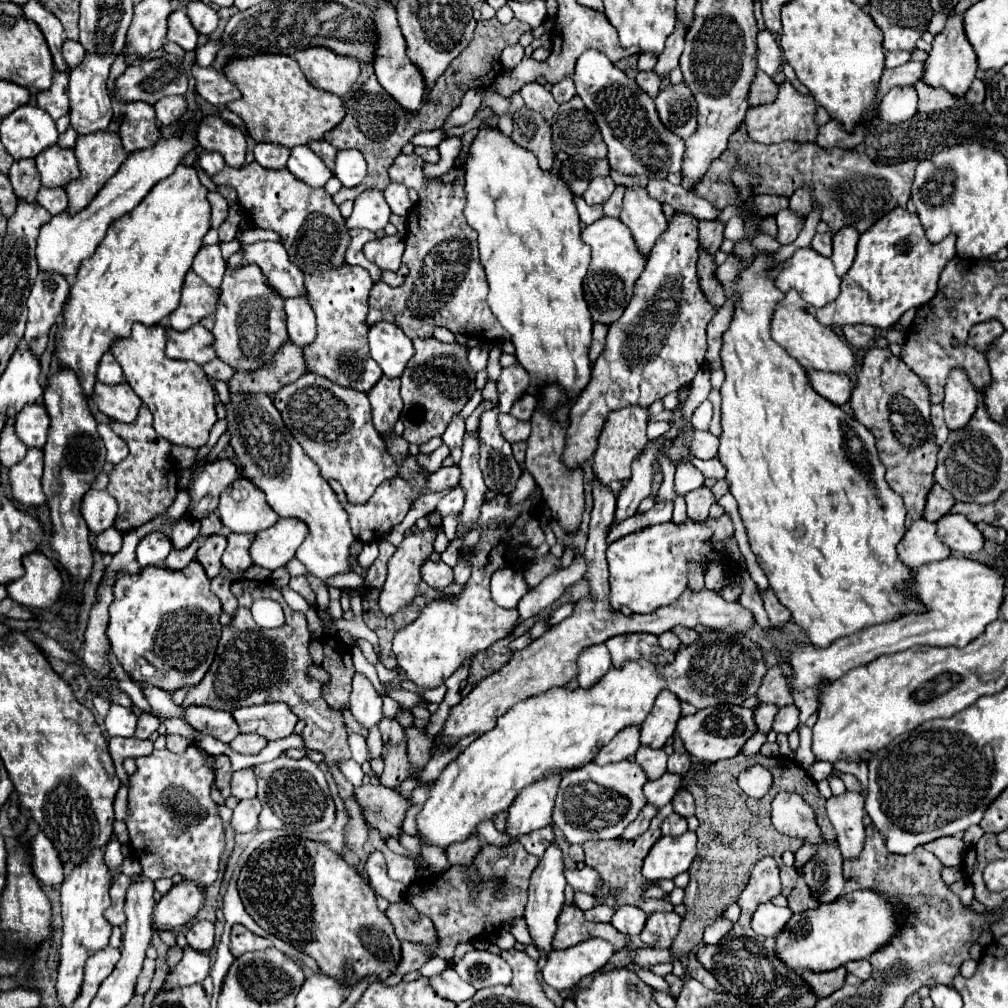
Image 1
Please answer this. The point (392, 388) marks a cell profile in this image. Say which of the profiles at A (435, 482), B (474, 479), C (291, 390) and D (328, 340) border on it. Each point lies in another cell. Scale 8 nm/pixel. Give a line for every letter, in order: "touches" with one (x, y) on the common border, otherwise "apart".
A: apart
B: apart
C: touches (371, 415)
D: touches (375, 383)

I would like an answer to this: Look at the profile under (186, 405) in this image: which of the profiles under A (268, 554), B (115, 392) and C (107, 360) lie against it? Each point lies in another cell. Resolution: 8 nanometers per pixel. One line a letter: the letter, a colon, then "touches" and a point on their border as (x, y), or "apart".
A: apart
B: touches (134, 391)
C: touches (118, 363)

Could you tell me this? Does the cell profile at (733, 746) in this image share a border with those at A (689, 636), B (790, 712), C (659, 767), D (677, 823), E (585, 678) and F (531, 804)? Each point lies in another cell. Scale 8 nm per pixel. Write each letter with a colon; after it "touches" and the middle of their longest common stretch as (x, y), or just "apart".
A: apart
B: apart
C: apart
D: apart
E: apart
F: touches (720, 703)

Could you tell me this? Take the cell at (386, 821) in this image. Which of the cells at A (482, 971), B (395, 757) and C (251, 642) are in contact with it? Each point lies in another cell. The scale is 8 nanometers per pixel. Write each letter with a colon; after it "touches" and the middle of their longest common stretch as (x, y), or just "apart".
A: apart
B: touches (387, 786)
C: touches (362, 807)

